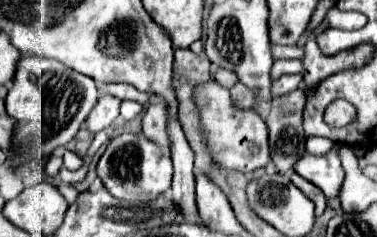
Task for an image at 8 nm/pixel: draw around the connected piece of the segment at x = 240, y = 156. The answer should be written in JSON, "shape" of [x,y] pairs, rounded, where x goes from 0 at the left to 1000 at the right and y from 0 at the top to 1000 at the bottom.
{"shape":[[[557,329],[541,354],[525,354],[509,414],[531,456],[531,523],[546,557],[546,616],[568,692],[658,734],[716,684],[711,540],[679,464],[626,456],[626,439],[610,414],[610,380],[584,363],[568,329]]]}

